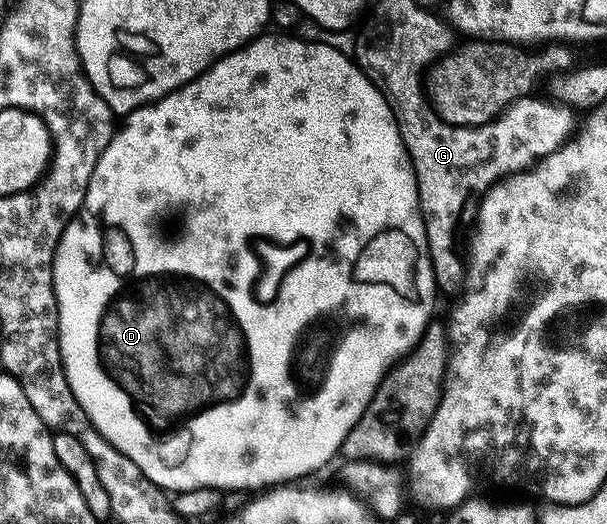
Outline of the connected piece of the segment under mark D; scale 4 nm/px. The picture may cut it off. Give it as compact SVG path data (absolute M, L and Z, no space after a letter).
M263 32L258 37L241 46L239 50L225 54L219 62L213 62L198 78L192 79L178 90L172 91L159 98L157 102L151 102L148 106L141 106L139 110L131 110L125 115L126 122L115 129L110 138L110 143L104 148L104 152L98 158L96 168L90 177L90 183L86 189L86 195L82 201L82 208L77 215L66 223L64 232L58 241L58 247L54 253L54 295L58 305L58 347L62 357L62 367L66 373L68 384L72 388L72 396L84 408L88 420L152 484L162 487L166 492L191 490L192 488L204 488L210 486L213 490L229 492L229 490L254 490L259 488L273 488L279 484L290 484L295 480L302 480L305 474L326 466L335 457L339 457L342 441L352 432L356 420L360 420L362 413L368 408L368 404L374 398L378 385L399 360L406 357L414 345L422 338L422 333L432 321L430 313L434 310L434 290L436 283L430 253L428 252L428 240L424 232L422 214L418 211L418 185L412 168L412 160L402 143L402 137L398 131L396 120L392 116L392 108L388 108L388 100L368 80L368 76L354 61L353 57L342 55L334 47L326 43L306 42L304 39L291 36L286 32Z

